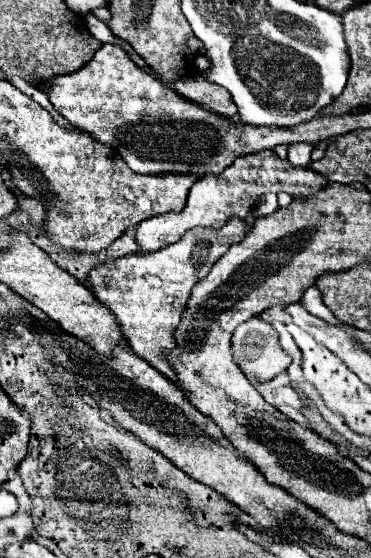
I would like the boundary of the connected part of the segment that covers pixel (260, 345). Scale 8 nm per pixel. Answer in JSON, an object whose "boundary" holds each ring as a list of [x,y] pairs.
{"boundary":[[[250,318],[240,324],[232,338],[234,360],[254,382],[268,382],[284,372],[292,358],[282,350],[278,332],[262,318]]]}

